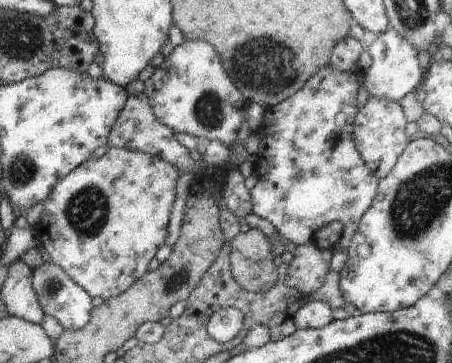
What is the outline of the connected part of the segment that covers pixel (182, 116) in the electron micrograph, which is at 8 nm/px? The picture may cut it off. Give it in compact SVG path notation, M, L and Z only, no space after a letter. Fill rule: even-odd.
M185 40L176 46L145 81L143 92L158 121L174 133L188 134L205 142L214 139L226 147L236 141L248 105L242 93L232 85L213 45L204 41Z

